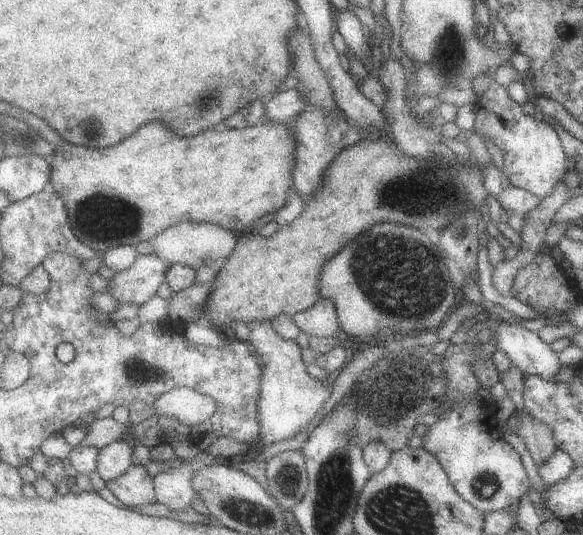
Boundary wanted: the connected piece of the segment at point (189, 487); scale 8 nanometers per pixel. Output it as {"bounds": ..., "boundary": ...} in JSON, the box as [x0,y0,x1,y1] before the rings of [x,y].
{"bounds":[153,463,195,512],"boundary":[[[184,463],[180,467],[157,473],[153,482],[158,503],[179,512],[191,508],[195,499],[195,490],[191,482],[195,470],[195,465]]]}

